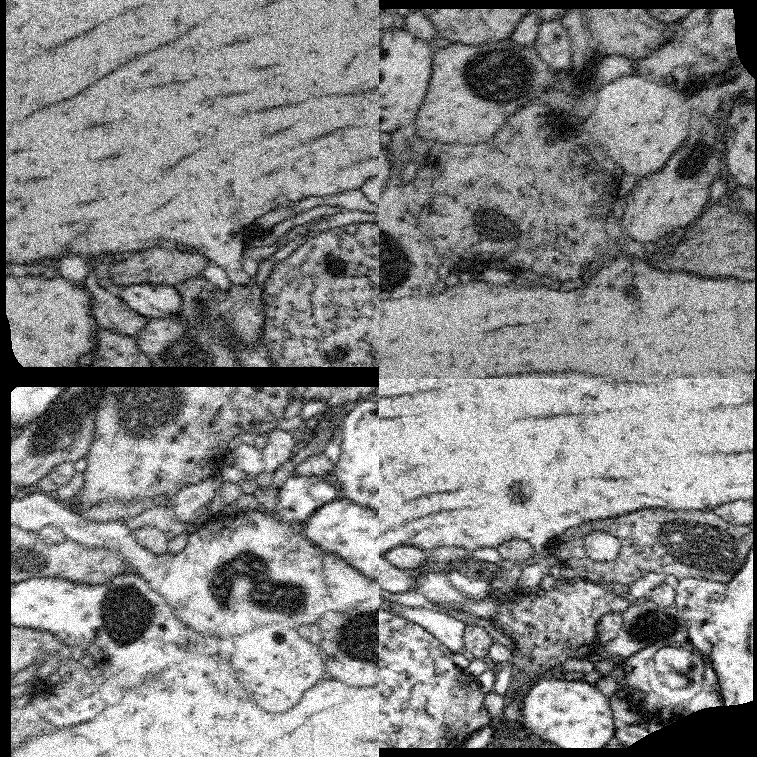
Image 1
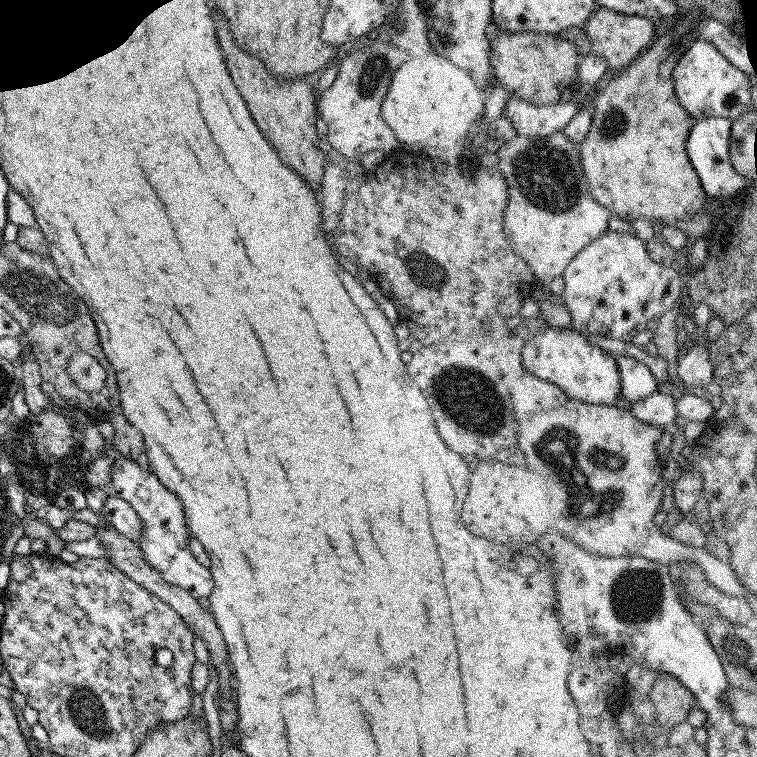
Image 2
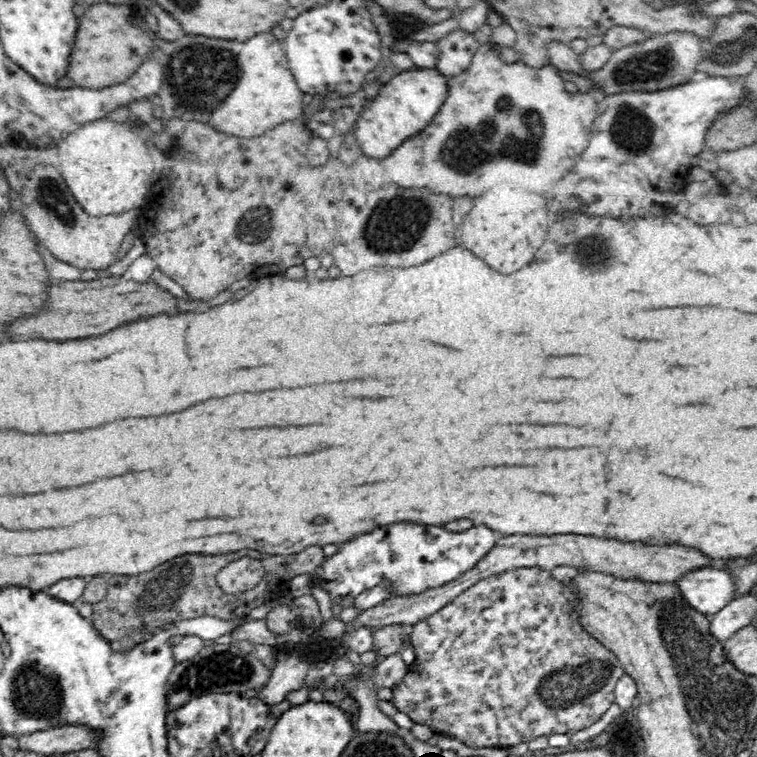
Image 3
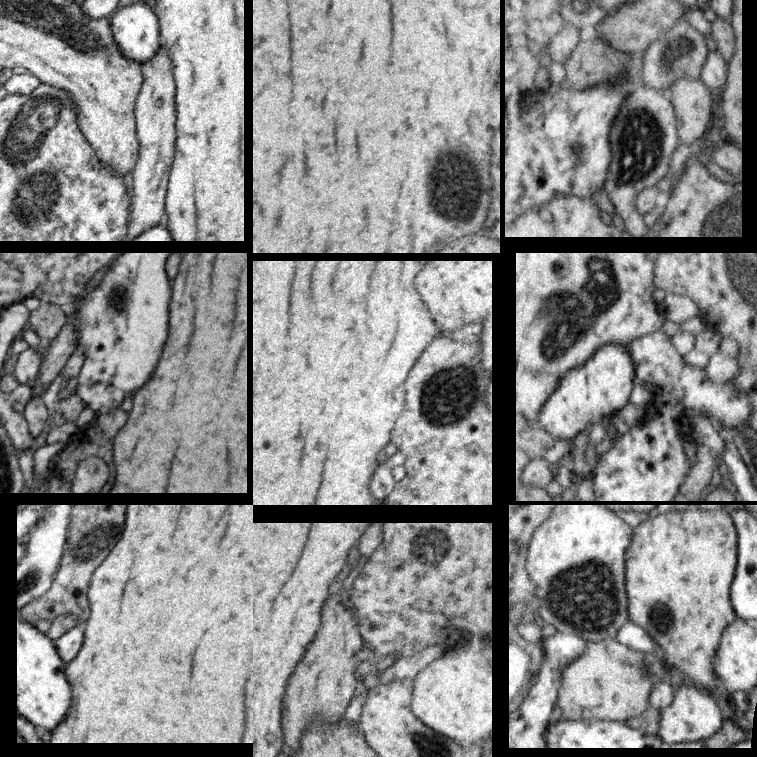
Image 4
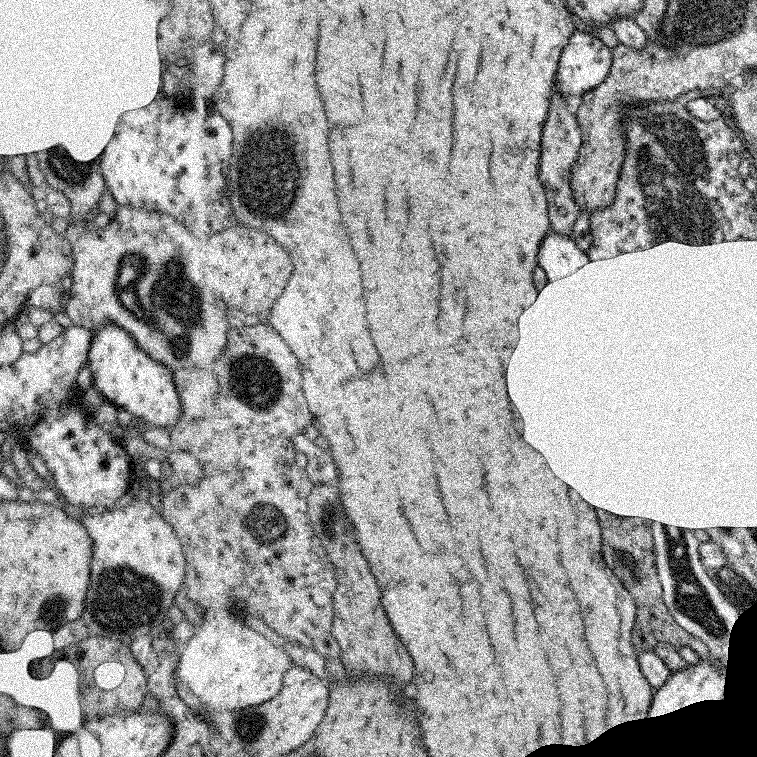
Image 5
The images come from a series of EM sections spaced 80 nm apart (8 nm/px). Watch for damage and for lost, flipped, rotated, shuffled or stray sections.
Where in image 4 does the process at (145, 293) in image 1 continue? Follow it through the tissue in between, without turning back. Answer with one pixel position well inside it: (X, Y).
(136, 30)

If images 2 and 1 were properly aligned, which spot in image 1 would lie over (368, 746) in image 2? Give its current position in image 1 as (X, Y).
(145, 140)

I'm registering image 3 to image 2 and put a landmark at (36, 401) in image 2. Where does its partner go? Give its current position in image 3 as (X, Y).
(251, 635)

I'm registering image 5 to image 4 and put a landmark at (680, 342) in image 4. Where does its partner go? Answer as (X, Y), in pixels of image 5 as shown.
(49, 333)

